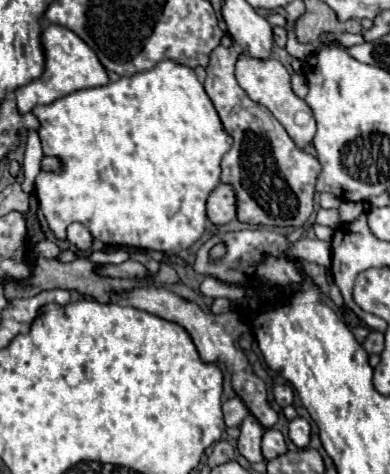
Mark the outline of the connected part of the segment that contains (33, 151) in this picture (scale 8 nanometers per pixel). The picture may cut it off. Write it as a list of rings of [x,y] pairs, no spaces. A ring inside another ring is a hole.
[[[36,130],[28,132],[26,140],[26,154],[24,154],[24,166],[22,166],[22,190],[32,194],[34,192],[34,178],[40,172],[40,160],[42,160],[42,148],[40,148],[40,138]]]

